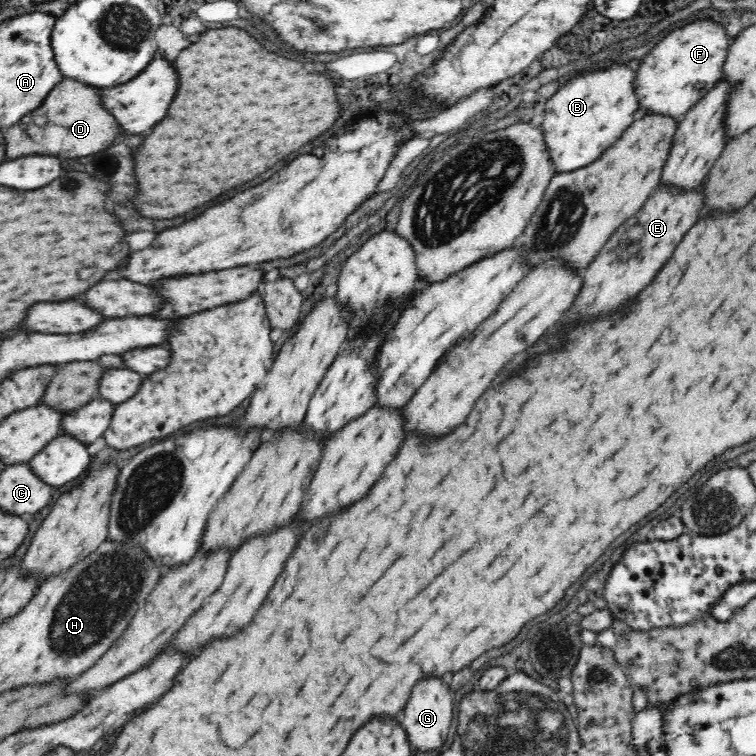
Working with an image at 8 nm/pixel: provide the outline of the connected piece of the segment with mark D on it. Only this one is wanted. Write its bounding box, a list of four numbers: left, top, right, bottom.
[3,77,120,158]

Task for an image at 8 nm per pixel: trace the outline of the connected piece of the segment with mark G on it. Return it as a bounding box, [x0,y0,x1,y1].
[398,676,454,752]

